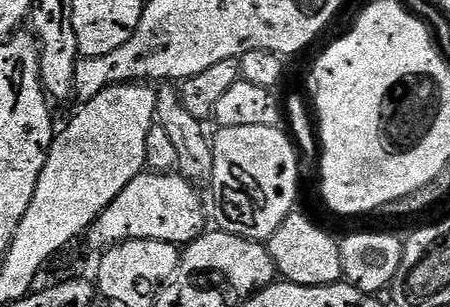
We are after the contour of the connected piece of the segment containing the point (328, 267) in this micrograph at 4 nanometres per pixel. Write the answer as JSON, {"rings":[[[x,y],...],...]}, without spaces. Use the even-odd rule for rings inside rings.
{"rings":[[[288,215],[267,240],[271,257],[277,266],[277,274],[284,282],[308,287],[326,287],[342,282],[343,257],[338,236],[328,235],[317,223],[312,223],[305,215]]]}

